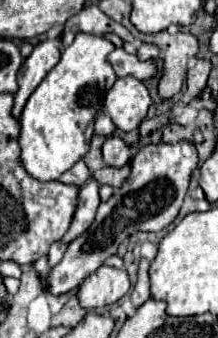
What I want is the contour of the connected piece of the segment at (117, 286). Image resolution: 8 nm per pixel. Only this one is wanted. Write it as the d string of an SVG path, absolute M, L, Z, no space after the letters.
M101 265L81 283L77 297L81 301L81 307L95 309L119 301L129 291L129 287L131 285L125 269Z

